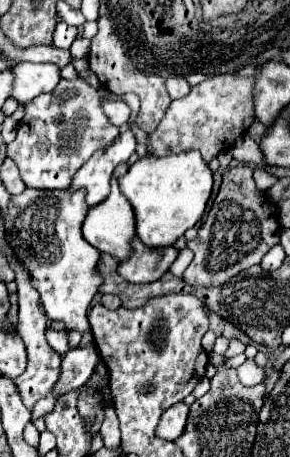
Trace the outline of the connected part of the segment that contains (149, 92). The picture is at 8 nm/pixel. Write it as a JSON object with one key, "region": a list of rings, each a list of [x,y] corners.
{"region":[[[99,17],[97,23],[99,23],[99,33],[93,37],[91,51],[89,51],[91,71],[99,77],[103,87],[109,89],[111,93],[115,93],[115,95],[135,93],[139,97],[141,107],[139,107],[139,113],[137,113],[137,125],[145,133],[151,133],[153,129],[157,129],[157,125],[161,123],[161,119],[163,119],[163,115],[165,115],[165,111],[167,111],[167,107],[171,103],[171,97],[169,97],[169,93],[165,89],[165,79],[161,75],[145,75],[129,61],[129,57],[125,55],[125,49],[121,45],[117,33],[113,31],[113,25],[111,25],[109,19]]]}

